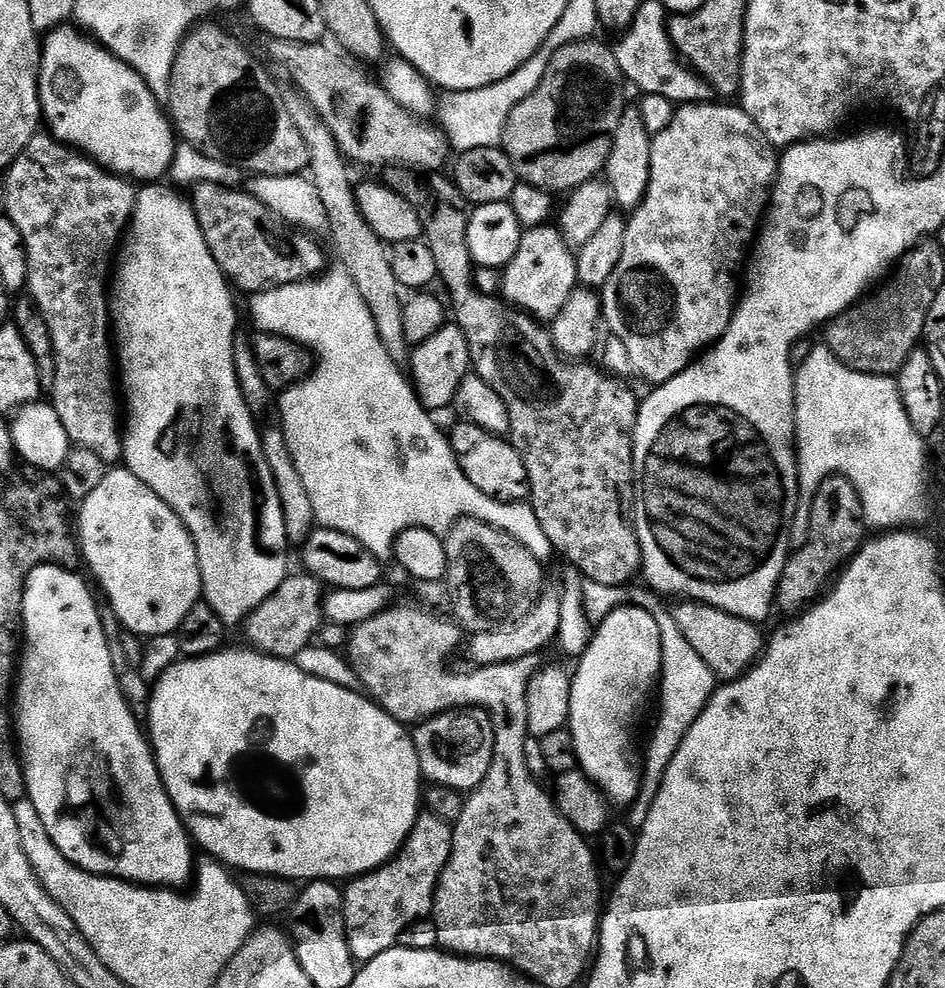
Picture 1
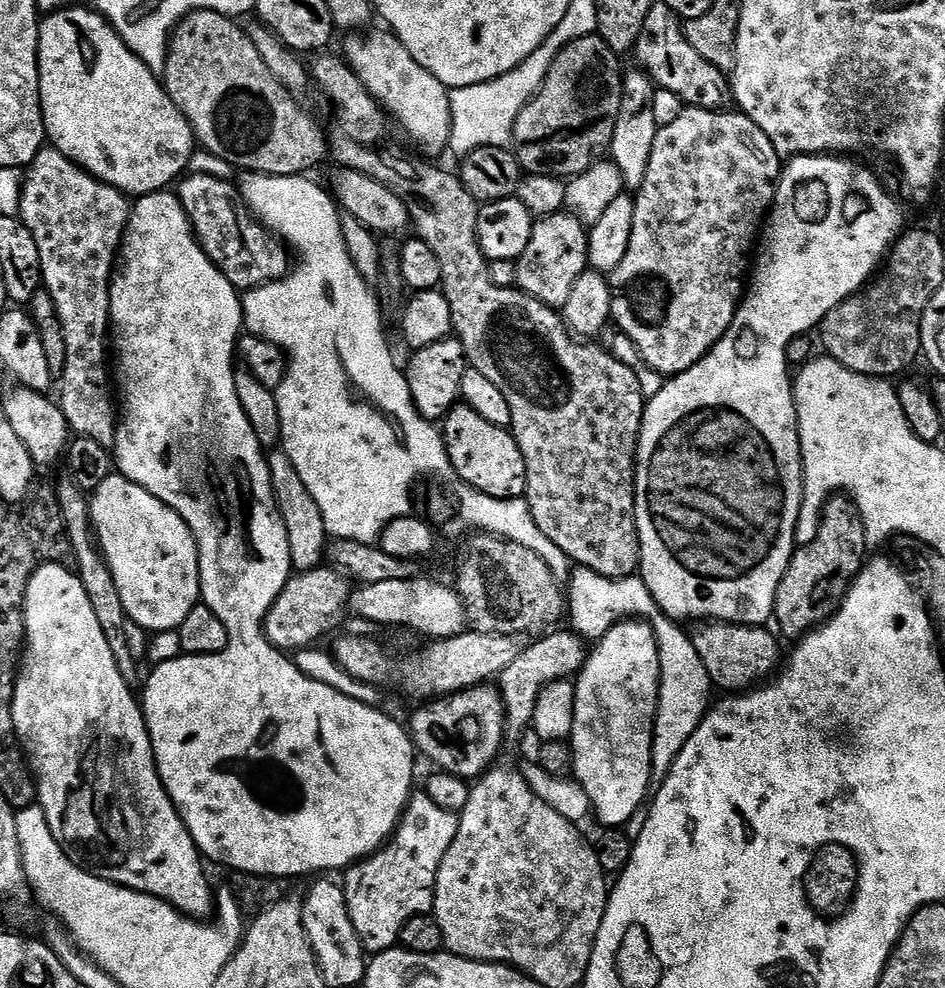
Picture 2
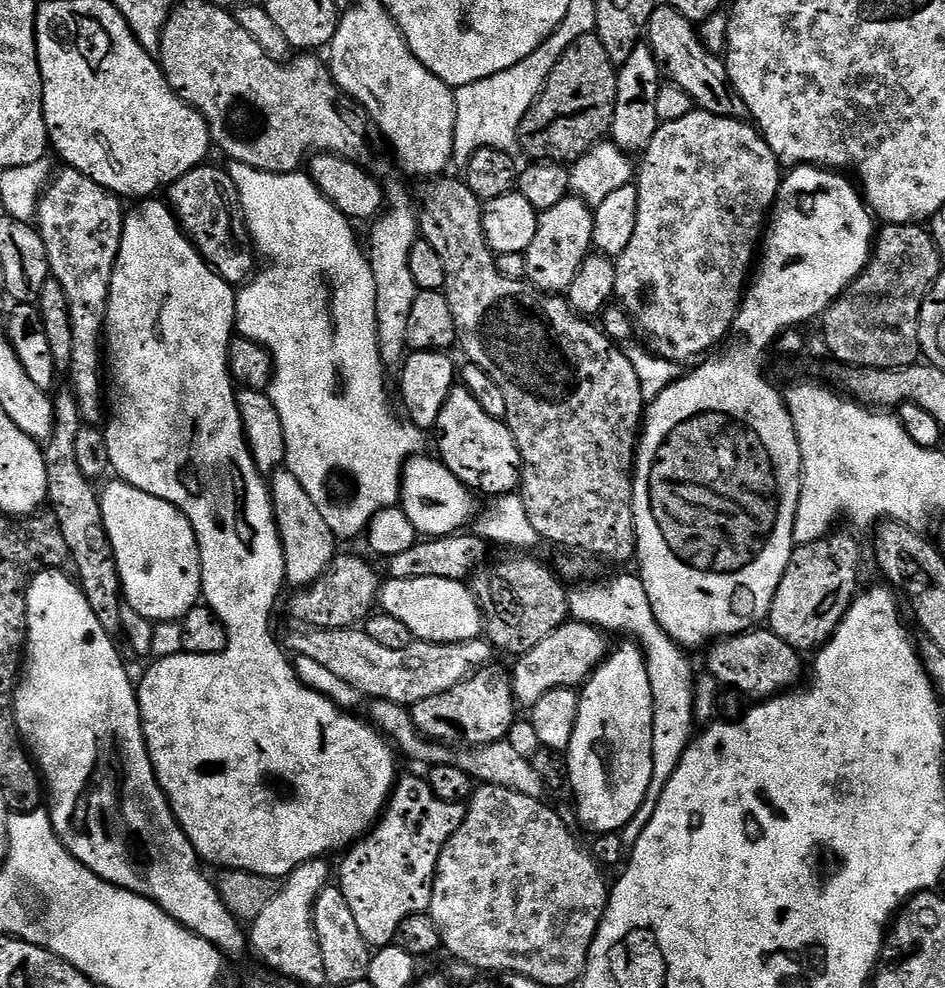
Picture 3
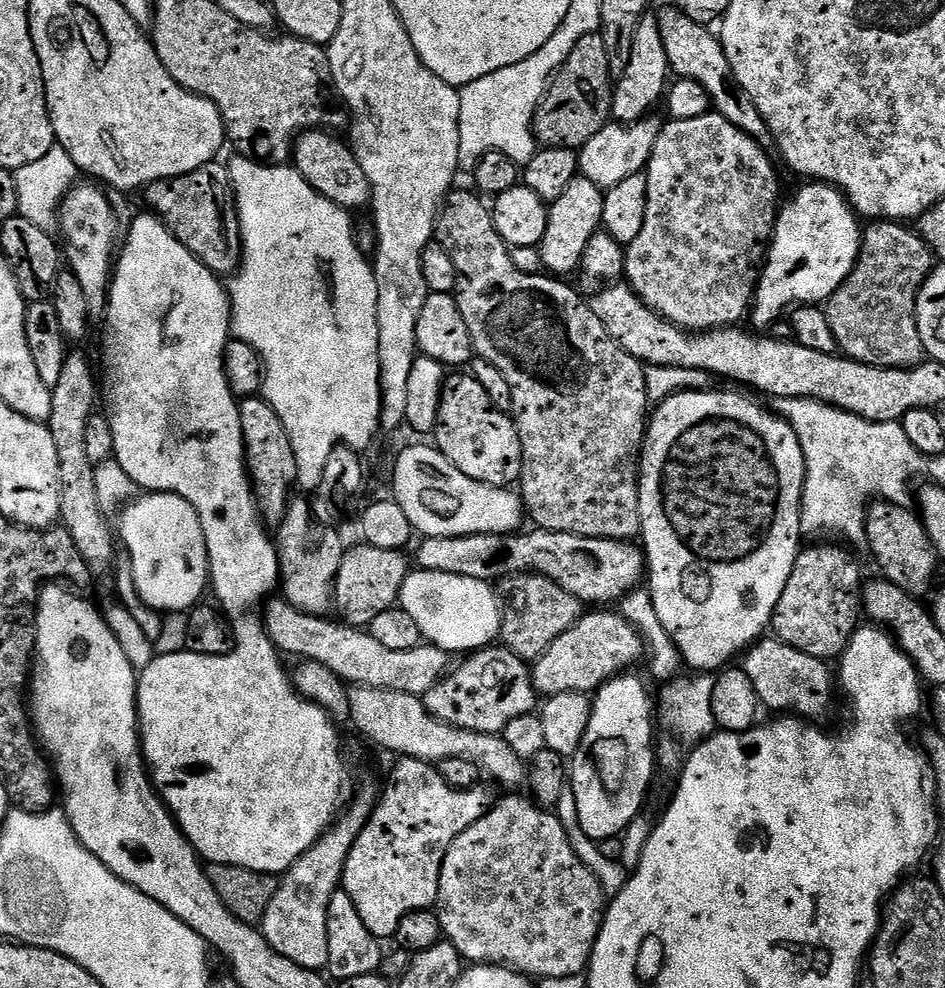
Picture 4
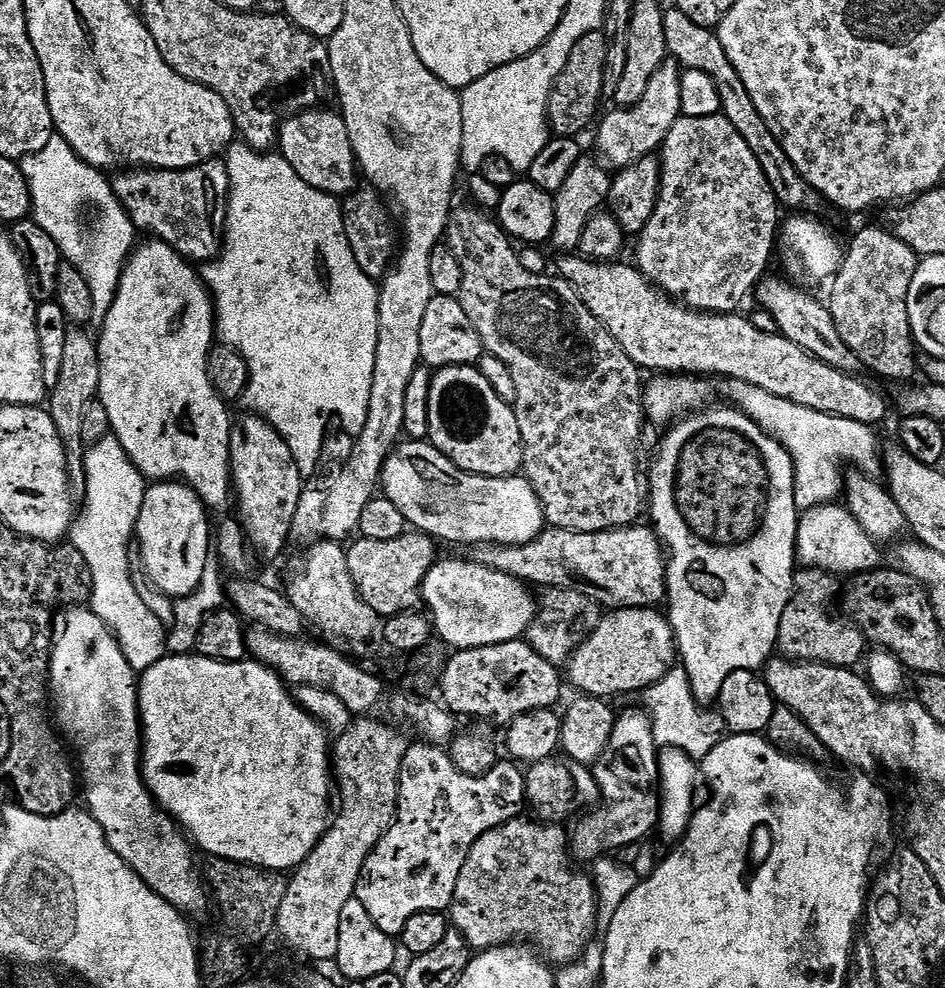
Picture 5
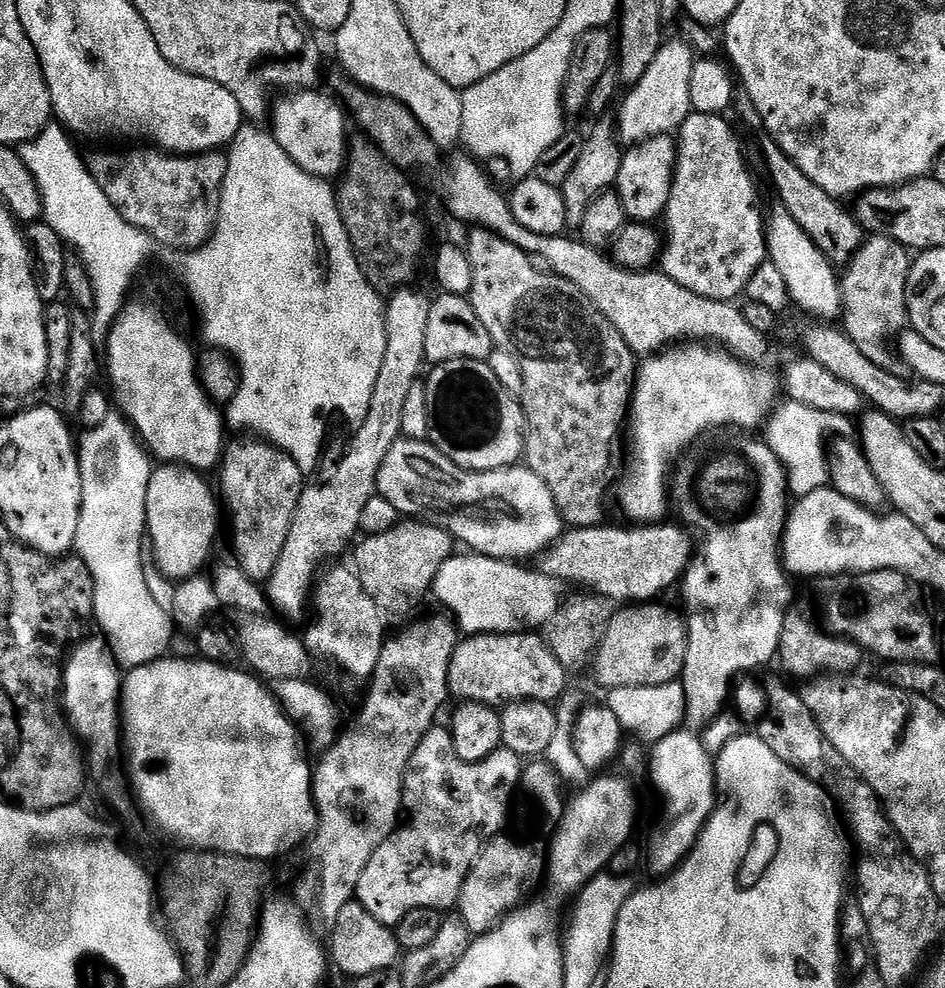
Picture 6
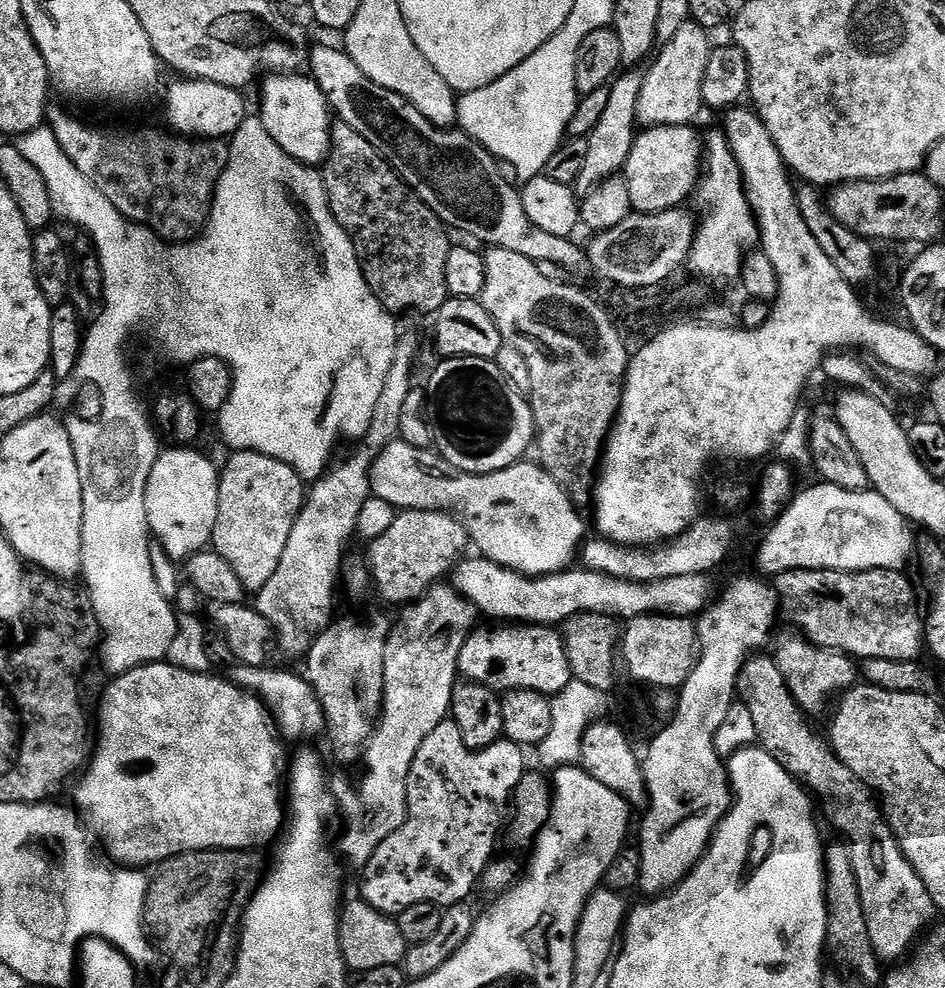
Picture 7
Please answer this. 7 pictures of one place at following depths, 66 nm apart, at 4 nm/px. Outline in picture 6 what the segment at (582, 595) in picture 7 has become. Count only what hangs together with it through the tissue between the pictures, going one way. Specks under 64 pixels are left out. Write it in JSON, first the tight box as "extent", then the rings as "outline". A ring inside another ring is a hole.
{"extent":[434,554,566,636],"outline":[[[453,554],[438,570],[434,597],[461,633],[478,636],[482,632],[522,632],[536,630],[559,610],[566,585],[545,572],[524,568],[523,563],[496,560],[479,554]]]}

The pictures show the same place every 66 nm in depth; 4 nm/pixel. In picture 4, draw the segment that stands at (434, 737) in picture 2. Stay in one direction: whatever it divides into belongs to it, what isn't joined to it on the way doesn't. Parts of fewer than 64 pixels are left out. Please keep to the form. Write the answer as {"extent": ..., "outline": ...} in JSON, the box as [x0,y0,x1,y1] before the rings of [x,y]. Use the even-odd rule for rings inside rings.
{"extent":[422,646,538,734],"outline":[[[503,646],[481,648],[461,660],[464,661],[457,668],[455,665],[422,698],[434,718],[462,730],[500,734],[514,722],[514,718],[537,711],[538,693],[532,685],[529,661]]]}

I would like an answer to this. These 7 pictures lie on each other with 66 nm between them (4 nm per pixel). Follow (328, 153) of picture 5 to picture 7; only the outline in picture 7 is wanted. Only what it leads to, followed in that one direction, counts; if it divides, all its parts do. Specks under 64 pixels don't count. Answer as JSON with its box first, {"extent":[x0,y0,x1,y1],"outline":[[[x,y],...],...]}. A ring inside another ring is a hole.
{"extent":[258,74,334,166],"outline":[[[268,74],[263,77],[259,88],[258,118],[266,134],[270,134],[270,138],[274,138],[274,142],[278,142],[278,146],[282,146],[282,150],[298,163],[309,166],[323,165],[332,148],[334,113],[328,106],[328,99],[313,82],[311,75]]]}

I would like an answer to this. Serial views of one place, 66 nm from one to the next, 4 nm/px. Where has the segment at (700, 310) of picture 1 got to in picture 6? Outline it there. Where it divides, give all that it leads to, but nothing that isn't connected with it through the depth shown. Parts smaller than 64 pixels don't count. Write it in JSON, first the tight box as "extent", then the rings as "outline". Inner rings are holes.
{"extent":[658,112,769,302],"outline":[[[693,112],[680,127],[672,189],[662,213],[666,239],[658,268],[678,286],[702,298],[732,302],[769,254],[766,208],[760,205],[760,188],[744,161],[735,130],[724,119],[723,115]]]}

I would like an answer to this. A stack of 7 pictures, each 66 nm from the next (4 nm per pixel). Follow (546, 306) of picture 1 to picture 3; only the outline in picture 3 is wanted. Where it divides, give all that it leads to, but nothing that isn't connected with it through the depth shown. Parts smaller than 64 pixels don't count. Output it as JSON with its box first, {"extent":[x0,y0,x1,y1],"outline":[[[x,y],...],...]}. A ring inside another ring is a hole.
{"extent":[523,194,593,293],"outline":[[[569,194],[562,198],[562,202],[558,202],[558,206],[539,213],[534,242],[530,242],[530,246],[523,253],[528,283],[543,292],[567,293],[568,287],[574,282],[574,274],[578,274],[582,262],[593,251],[593,234],[593,209],[579,196]]]}

